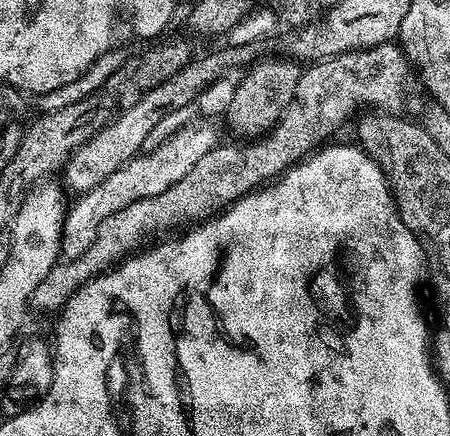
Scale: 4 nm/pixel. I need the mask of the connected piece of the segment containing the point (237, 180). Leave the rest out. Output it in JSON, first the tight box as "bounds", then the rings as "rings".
{"bounds":[32,41,414,310],"rings":[[[386,41],[369,49],[355,49],[349,53],[339,53],[337,57],[316,59],[309,65],[312,66],[301,72],[298,87],[294,87],[294,99],[290,99],[286,111],[273,129],[262,137],[236,143],[240,145],[216,145],[202,155],[202,159],[198,159],[198,163],[194,163],[194,167],[186,171],[186,175],[178,179],[174,187],[166,187],[162,195],[130,203],[130,207],[122,207],[122,211],[116,211],[110,215],[110,219],[104,219],[98,227],[94,243],[90,243],[80,257],[57,263],[46,279],[38,283],[32,305],[40,309],[63,310],[65,303],[90,278],[108,272],[145,243],[155,242],[181,227],[191,227],[205,221],[211,215],[227,209],[239,197],[245,197],[253,189],[261,188],[281,176],[284,170],[303,160],[325,142],[331,133],[338,132],[348,120],[351,122],[357,116],[356,108],[359,105],[368,105],[364,107],[377,113],[400,115],[405,112],[404,104],[412,89],[412,79],[414,83],[414,70],[399,44]]]}

